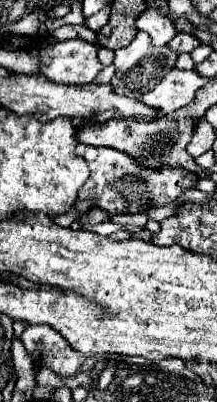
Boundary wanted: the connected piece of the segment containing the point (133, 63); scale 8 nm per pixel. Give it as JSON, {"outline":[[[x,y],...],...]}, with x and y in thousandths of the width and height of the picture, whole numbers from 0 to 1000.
{"outline":[[[636,80],[627,95],[581,114],[525,129],[525,164],[535,164],[535,184],[507,199],[507,214],[535,234],[618,234],[618,244],[645,244],[664,229],[691,229],[691,219],[710,219],[747,189],[802,164],[811,154],[811,129],[793,129],[774,114],[756,119],[700,119],[700,109],[682,104],[682,85],[673,80]]]}

